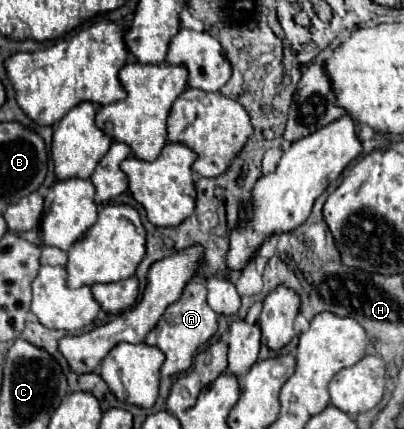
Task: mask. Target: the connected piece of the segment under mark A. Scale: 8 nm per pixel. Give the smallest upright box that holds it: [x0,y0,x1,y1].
[146,280,218,376]

